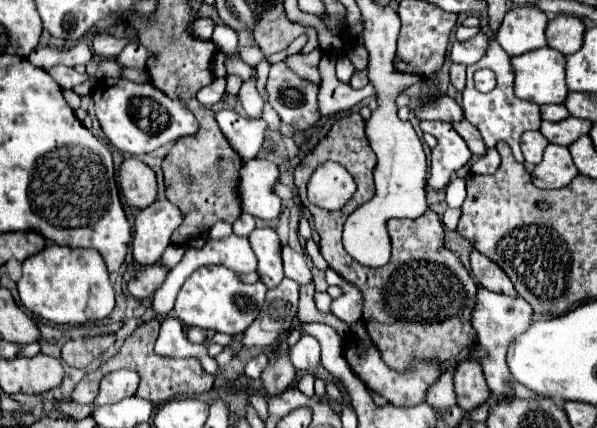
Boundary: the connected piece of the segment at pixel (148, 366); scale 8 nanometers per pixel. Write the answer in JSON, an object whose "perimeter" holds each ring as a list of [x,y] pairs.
{"perimeter":[[[150,320],[142,326],[138,326],[122,344],[122,348],[118,350],[116,356],[112,356],[108,362],[104,362],[98,370],[94,372],[88,372],[82,382],[74,388],[72,392],[72,400],[76,404],[92,404],[94,398],[98,396],[98,386],[100,386],[100,380],[108,374],[108,372],[114,372],[114,370],[120,370],[120,368],[126,368],[126,370],[134,370],[138,372],[140,376],[140,386],[136,390],[136,396],[138,398],[144,398],[148,402],[152,402],[152,406],[160,406],[172,398],[178,398],[178,396],[196,396],[196,394],[204,394],[204,392],[210,392],[212,386],[214,386],[214,376],[208,374],[200,360],[196,358],[168,358],[168,356],[160,356],[154,352],[154,342],[156,342],[156,336],[158,336],[158,330],[160,330],[160,320]]]}

